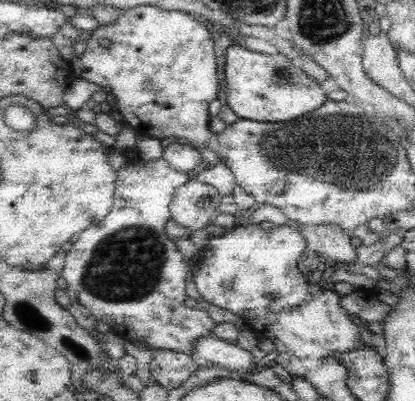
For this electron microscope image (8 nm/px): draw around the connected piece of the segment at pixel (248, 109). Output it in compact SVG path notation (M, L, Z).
M236 42L226 49L225 80L227 83L227 104L239 118L257 122L283 122L320 107L327 99L327 93L317 80L309 77L303 69L295 67L293 61L281 53L269 55L249 51L241 42Z

